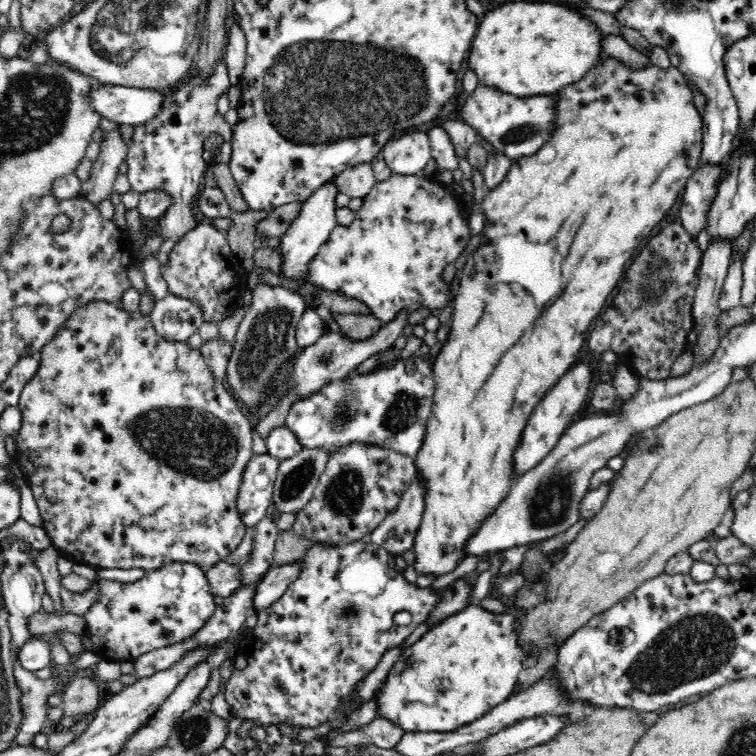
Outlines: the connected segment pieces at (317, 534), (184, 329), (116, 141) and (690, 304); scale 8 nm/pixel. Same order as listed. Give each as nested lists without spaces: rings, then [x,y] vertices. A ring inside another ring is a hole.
[[[361,443],[342,448],[336,455],[329,458],[325,464],[325,472],[319,479],[312,498],[295,512],[291,532],[296,538],[308,540],[308,543],[318,543],[333,547],[348,545],[366,539],[388,516],[392,514],[402,495],[410,488],[416,478],[415,458],[382,450],[378,447],[370,447]]]
[[[172,294],[155,302],[148,317],[154,332],[172,342],[186,342],[203,324],[199,308],[191,300]]]
[[[120,124],[112,130],[103,130],[98,146],[99,153],[93,160],[90,176],[81,186],[83,197],[97,204],[97,207],[110,194],[120,164],[125,162],[128,154],[129,146],[122,137]]]
[[[682,223],[668,224],[660,230],[660,234],[647,239],[636,250],[636,256],[620,277],[620,284],[616,285],[616,294],[612,296],[610,304],[597,316],[596,323],[592,324],[590,338],[586,342],[588,350],[593,354],[612,350],[617,356],[616,362],[632,370],[638,377],[648,380],[672,378],[672,364],[688,348],[688,334],[696,324],[694,296],[700,284],[702,257],[702,249],[696,237],[690,235]]]

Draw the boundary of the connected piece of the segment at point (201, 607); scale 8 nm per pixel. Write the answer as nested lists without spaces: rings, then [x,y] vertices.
[[[170,563],[146,573],[142,579],[124,583],[97,578],[97,594],[91,607],[82,615],[85,622],[83,638],[99,660],[106,662],[132,661],[141,654],[189,639],[210,618],[217,606],[211,593],[205,569],[192,563]]]

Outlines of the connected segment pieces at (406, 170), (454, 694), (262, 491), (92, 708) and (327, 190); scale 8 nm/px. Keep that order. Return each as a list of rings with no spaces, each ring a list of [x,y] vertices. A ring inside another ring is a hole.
[[[414,130],[388,141],[382,147],[379,158],[394,174],[408,176],[421,174],[431,157],[427,133],[425,130]]]
[[[470,605],[468,608],[464,608],[454,616],[450,616],[444,620],[444,622],[434,626],[434,628],[426,631],[421,638],[415,642],[411,647],[408,647],[392,665],[392,668],[387,674],[386,680],[384,680],[384,686],[378,690],[379,707],[378,714],[382,717],[386,717],[392,722],[400,725],[405,732],[410,733],[441,733],[452,732],[457,728],[465,727],[467,724],[478,720],[478,718],[484,716],[486,712],[490,712],[494,706],[498,706],[503,700],[506,700],[512,694],[517,691],[518,676],[520,671],[524,668],[522,662],[524,658],[524,649],[520,645],[520,639],[516,635],[516,629],[513,623],[513,617],[510,613],[493,613],[487,611],[479,605]]]
[[[254,454],[243,473],[236,507],[245,526],[256,526],[270,514],[279,461],[266,454]]]
[[[76,678],[65,688],[61,698],[63,716],[80,721],[91,717],[98,708],[101,684],[90,678]]]
[[[336,176],[330,180],[324,181],[324,184],[316,189],[300,206],[298,216],[292,220],[286,232],[281,236],[282,243],[280,245],[280,254],[284,259],[282,270],[290,276],[290,278],[298,278],[305,284],[308,277],[307,264],[312,257],[318,252],[320,246],[324,245],[328,240],[332,229],[338,225],[336,221],[336,196],[339,190],[336,185]]]

